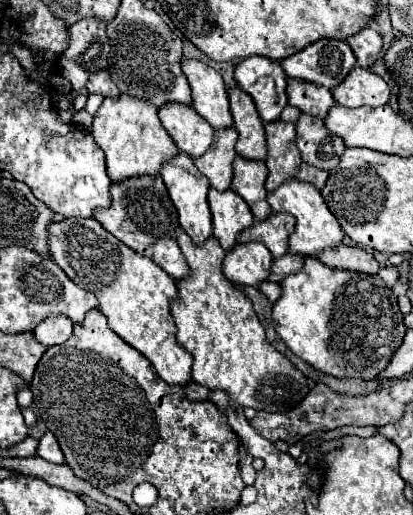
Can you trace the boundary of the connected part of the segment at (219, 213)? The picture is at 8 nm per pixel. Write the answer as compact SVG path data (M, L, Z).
M209 189L207 199L213 215L213 235L219 239L225 251L231 251L231 247L237 245L237 235L251 227L255 217L249 205L231 189L227 193Z

